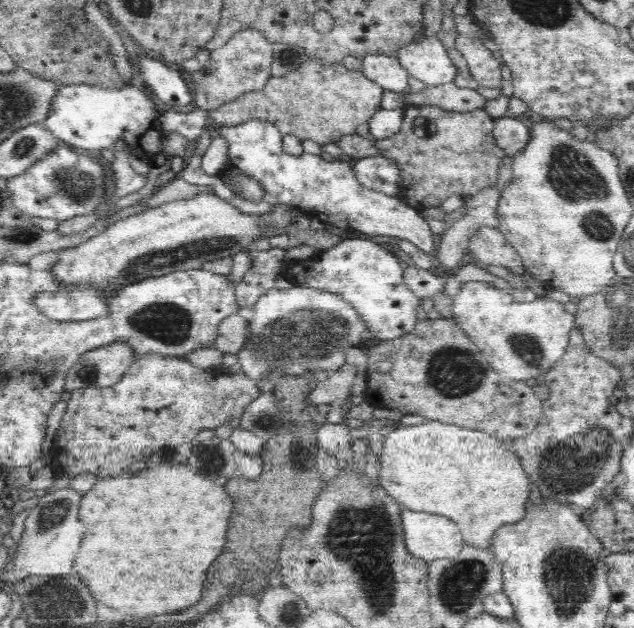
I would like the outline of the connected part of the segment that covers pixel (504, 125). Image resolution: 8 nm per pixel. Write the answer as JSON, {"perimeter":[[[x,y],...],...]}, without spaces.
{"perimeter":[[[516,117],[495,119],[492,135],[497,147],[503,149],[507,157],[522,152],[531,140],[530,129]]]}

